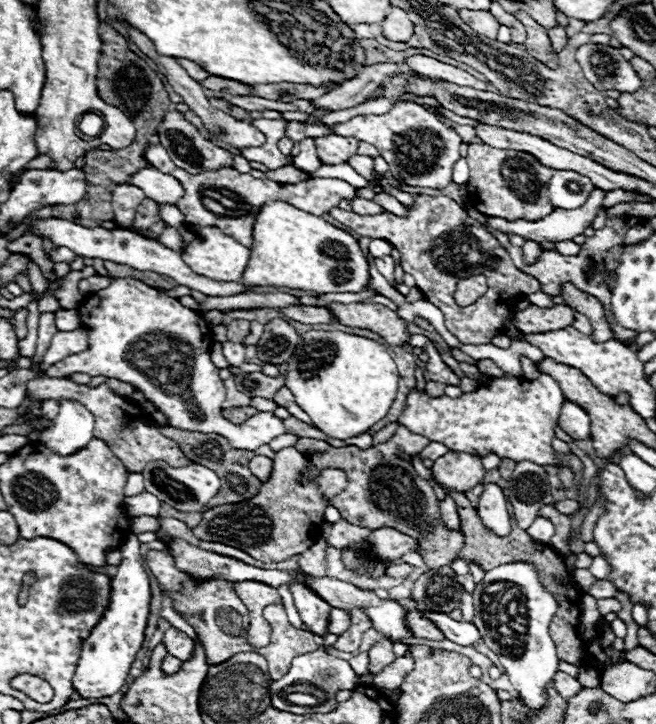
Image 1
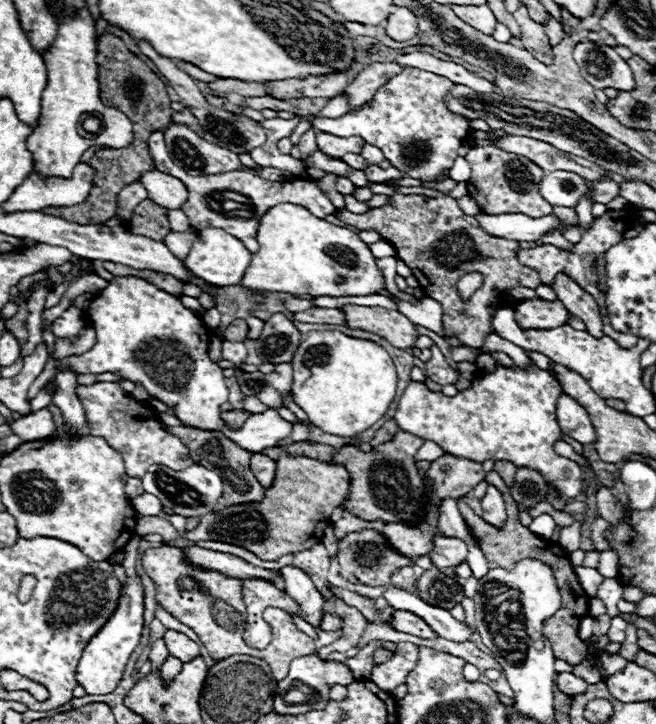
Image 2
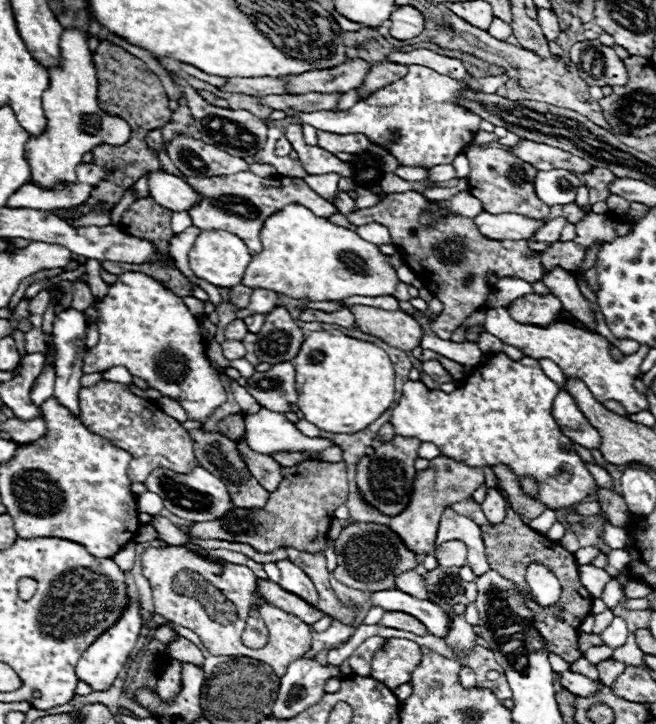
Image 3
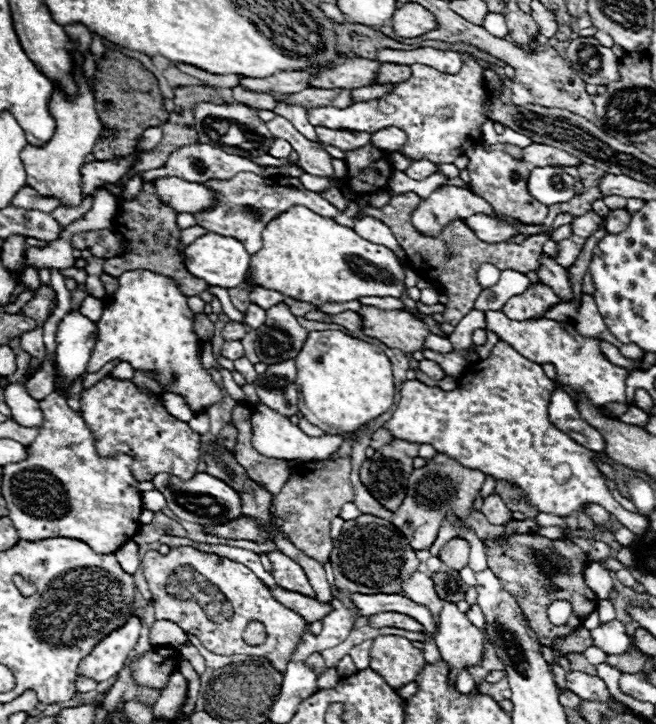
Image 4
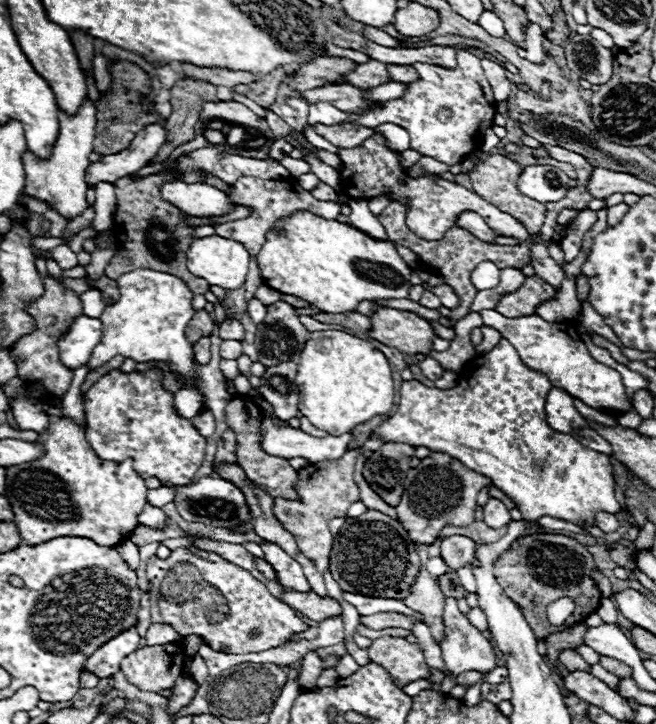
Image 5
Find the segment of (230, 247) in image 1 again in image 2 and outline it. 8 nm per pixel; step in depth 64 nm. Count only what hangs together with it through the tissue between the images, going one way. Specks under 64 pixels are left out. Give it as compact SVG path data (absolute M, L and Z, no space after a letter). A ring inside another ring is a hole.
M204 228L198 232L198 238L194 240L186 256L186 266L194 272L194 276L214 286L238 286L250 264L250 258L252 254L246 250L246 246L236 236L230 236L228 232L220 228Z

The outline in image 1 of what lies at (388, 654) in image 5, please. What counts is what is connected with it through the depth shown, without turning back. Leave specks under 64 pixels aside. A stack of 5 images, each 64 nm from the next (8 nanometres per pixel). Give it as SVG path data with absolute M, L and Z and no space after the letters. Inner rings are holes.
M408 650L404 656L396 658L392 664L388 664L382 672L374 674L372 684L378 690L396 690L396 688L400 688L406 674L412 672L412 668L414 668L414 658L412 658L412 654Z

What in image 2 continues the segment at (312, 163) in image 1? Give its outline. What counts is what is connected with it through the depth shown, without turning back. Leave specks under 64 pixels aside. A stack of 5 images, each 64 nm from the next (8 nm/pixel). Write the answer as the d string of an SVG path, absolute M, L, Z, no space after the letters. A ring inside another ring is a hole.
M312 128L302 134L302 138L300 138L300 150L302 150L302 160L304 160L304 156L308 152L316 150L316 132Z

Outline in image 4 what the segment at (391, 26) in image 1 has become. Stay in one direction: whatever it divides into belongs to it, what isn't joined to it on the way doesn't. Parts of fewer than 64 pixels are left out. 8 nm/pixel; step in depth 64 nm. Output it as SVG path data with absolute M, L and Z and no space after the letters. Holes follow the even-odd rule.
M408 2L402 8L398 8L398 12L394 12L394 16L392 16L392 28L402 38L422 36L422 34L434 30L436 26L438 26L438 22L436 22L434 14L428 12L426 8L422 8L420 4Z

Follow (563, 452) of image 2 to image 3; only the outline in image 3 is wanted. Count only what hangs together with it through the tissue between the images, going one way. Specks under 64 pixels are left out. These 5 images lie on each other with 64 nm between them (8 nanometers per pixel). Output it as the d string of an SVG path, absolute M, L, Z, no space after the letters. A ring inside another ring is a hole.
M586 462L586 467L588 470L590 470L591 474L594 476L601 488L606 488L608 490L614 491L612 478L605 469L588 462Z

